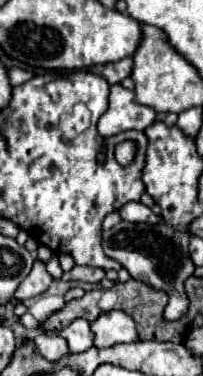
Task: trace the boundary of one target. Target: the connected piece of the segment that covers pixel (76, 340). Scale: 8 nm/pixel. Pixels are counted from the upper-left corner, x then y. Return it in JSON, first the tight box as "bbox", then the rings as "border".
{"bbox":[60,318,94,352],"border":[[[78,318],[76,322],[72,322],[60,334],[68,340],[70,352],[84,352],[94,346],[94,334],[90,330],[90,322],[84,318]]]}

